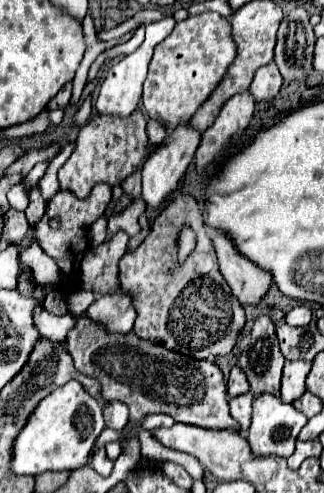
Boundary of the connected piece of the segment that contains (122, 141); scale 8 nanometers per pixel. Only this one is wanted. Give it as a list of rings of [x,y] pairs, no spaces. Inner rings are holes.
[[[135,110],[127,118],[107,114],[93,116],[79,130],[75,152],[57,172],[59,190],[67,190],[75,194],[79,200],[85,200],[93,190],[93,186],[97,186],[99,182],[107,182],[111,186],[121,184],[127,176],[133,174],[133,168],[139,168],[151,154],[151,150],[147,148],[145,124],[147,120],[141,114],[141,110]]]

